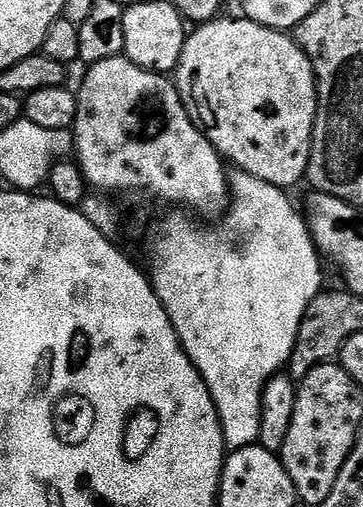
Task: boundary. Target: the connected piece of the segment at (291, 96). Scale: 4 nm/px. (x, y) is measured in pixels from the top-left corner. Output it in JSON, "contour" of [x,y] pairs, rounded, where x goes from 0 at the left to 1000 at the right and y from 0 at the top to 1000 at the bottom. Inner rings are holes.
{"contour":[[[595,36],[565,47],[545,49],[518,69],[515,81],[504,85],[499,114],[477,144],[477,164],[493,176],[493,189],[504,207],[515,213],[515,225],[548,247],[603,306],[617,318],[647,321],[645,329],[664,339],[680,339],[689,347],[741,359],[752,367],[782,375],[802,375],[821,355],[832,357],[846,345],[846,321],[857,310],[857,266],[868,254],[868,207],[873,203],[873,168],[868,142],[857,136],[857,118],[835,105],[832,95],[813,85],[810,77],[791,63],[766,63],[760,55],[733,55],[708,43],[678,36],[658,39],[614,39]]]}

